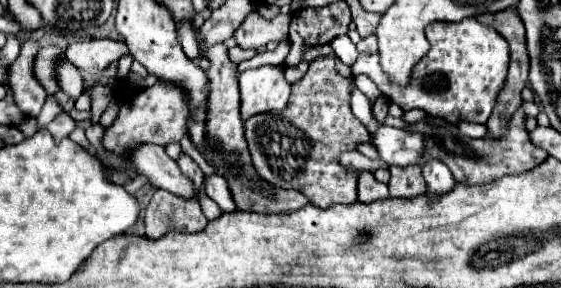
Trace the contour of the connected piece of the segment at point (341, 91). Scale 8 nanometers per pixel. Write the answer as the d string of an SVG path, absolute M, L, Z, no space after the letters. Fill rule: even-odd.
M320 57L314 59L306 71L306 75L292 85L292 97L284 111L274 113L258 113L244 121L244 135L248 141L248 149L252 155L252 165L256 173L282 189L296 189L308 197L308 201L316 207L330 207L332 203L356 203L358 201L358 175L360 171L348 169L340 165L340 155L346 151L356 151L360 143L372 143L370 131L354 117L350 109L350 79L342 77L336 69L336 57Z

